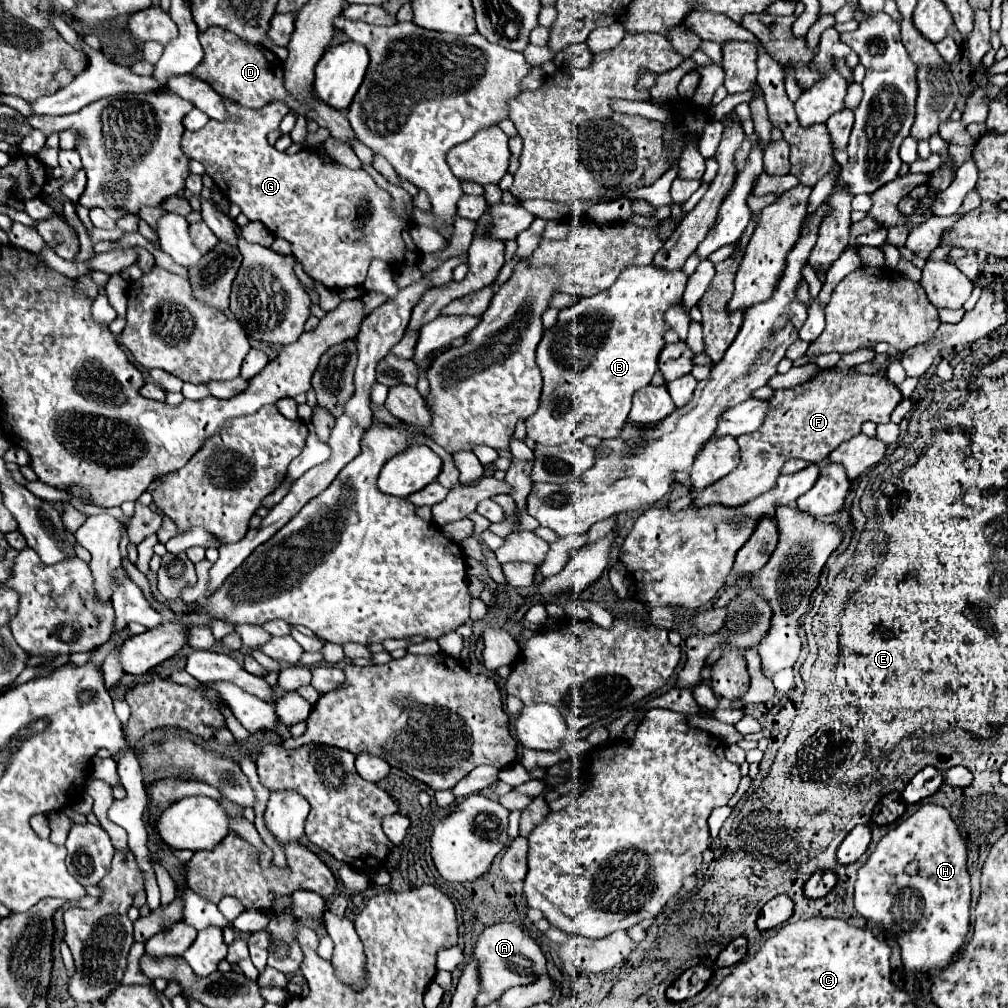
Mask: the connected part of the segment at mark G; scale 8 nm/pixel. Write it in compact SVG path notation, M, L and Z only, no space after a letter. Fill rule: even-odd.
M222 96L222 100L224 100L224 106L226 106L226 110L228 110L228 118L226 118L224 122L208 120L208 124L206 124L204 128L200 128L200 130L196 130L196 132L184 132L182 142L180 142L180 144L182 144L182 152L184 152L190 160L198 160L198 162L204 166L206 174L210 174L210 176L214 178L218 190L220 190L232 204L238 204L240 210L244 212L244 216L246 216L248 220L258 220L258 222L262 222L276 238L288 240L290 246L292 246L294 258L302 264L304 272L306 272L310 278L314 278L316 282L320 282L320 284L326 286L326 288L340 290L340 288L348 288L348 286L362 286L364 280L366 280L366 272L368 272L368 266L370 266L372 258L382 258L384 262L392 262L392 264L396 264L396 266L406 266L406 264L416 264L416 262L418 262L418 250L416 250L416 246L414 246L414 242L412 242L412 238L410 238L410 230L412 230L410 220L402 220L402 218L396 218L396 216L394 216L394 212L392 212L392 208L390 208L390 194L386 194L386 190L378 188L376 182L372 180L372 176L368 176L366 170L350 170L350 168L346 168L346 166L332 164L328 158L320 156L316 150L304 150L304 152L298 152L298 154L294 154L294 156L288 156L288 154L278 152L274 146L268 144L268 133L271 129L277 129L283 117L290 111L290 108L286 106L286 102L268 102L266 106L254 110L254 108L246 108L246 106L242 106L242 104L236 104L234 100L224 98L224 96Z

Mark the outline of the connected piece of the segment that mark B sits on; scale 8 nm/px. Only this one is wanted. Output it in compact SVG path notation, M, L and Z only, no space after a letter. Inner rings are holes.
M628 264L608 290L602 290L592 298L582 298L560 310L556 324L544 330L536 350L536 364L542 372L544 388L538 410L526 420L526 436L544 446L556 446L570 438L584 440L586 436L618 438L630 414L634 392L648 386L658 370L658 356L666 346L664 334L670 330L664 314L670 306L682 300L686 282L688 276L682 270L670 272L656 264Z

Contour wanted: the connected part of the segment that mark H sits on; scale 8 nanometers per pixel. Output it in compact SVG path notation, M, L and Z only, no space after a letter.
M924 804L916 814L890 830L878 842L868 862L858 870L854 906L860 916L874 920L886 932L896 934L906 972L926 972L930 968L950 964L954 948L964 944L964 936L970 926L970 874L966 870L966 840L944 806Z

